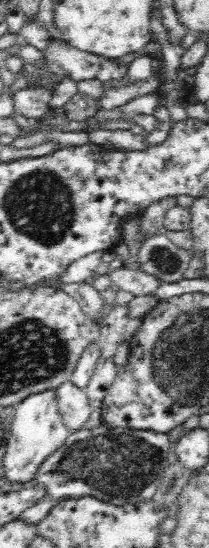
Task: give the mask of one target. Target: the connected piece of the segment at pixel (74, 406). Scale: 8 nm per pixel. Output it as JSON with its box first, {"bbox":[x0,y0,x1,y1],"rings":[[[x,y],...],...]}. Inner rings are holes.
{"bbox":[56,381,97,431],"rings":[[[67,381],[56,388],[56,393],[62,419],[70,431],[95,425],[97,411],[89,404],[88,396],[83,389]]]}

